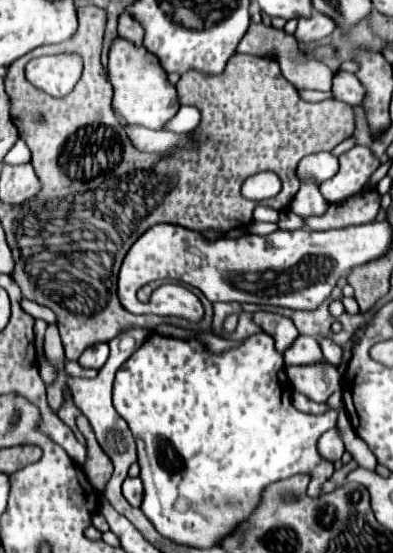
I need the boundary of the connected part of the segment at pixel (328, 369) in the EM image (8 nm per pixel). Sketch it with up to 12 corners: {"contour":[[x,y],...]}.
{"contour":[[288,366],[296,392],[316,402],[340,388],[338,368]]}

